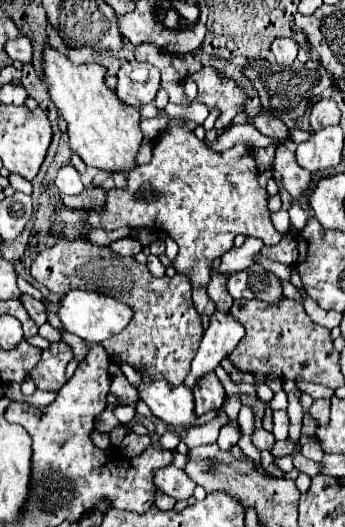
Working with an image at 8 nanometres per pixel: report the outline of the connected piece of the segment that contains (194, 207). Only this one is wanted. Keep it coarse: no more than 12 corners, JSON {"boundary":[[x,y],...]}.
{"boundary":[[169,120],[105,208],[51,234],[159,228],[193,286],[237,234],[279,244],[251,148]]}

